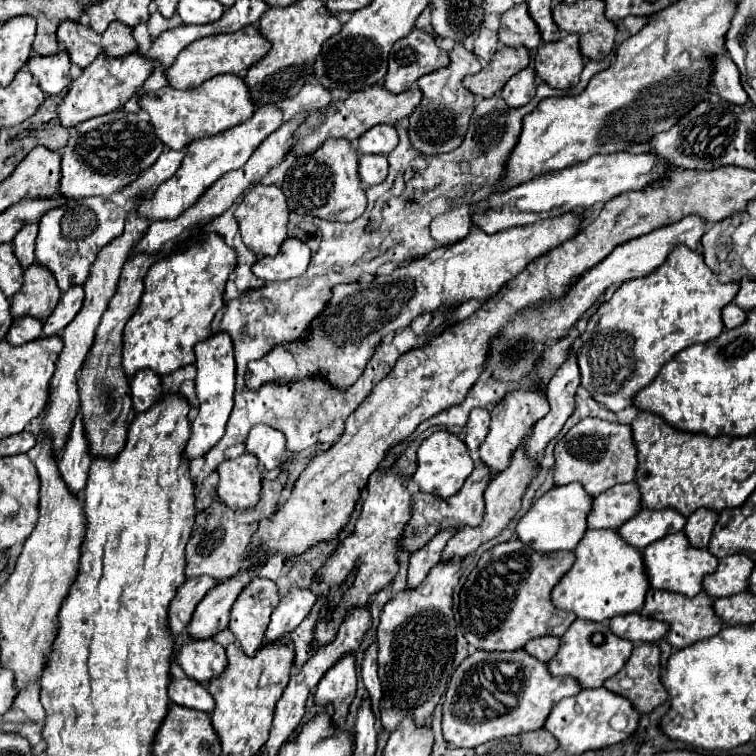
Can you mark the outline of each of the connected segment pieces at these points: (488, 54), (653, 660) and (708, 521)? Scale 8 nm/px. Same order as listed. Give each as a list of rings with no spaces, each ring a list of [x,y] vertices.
[[[481,28],[479,30],[479,36],[475,40],[475,54],[487,64],[493,58],[493,54],[497,52],[497,48],[499,48],[497,32],[491,32],[487,28]]]
[[[637,644],[629,662],[615,676],[604,682],[608,690],[633,700],[633,706],[641,714],[649,714],[653,708],[667,700],[667,690],[661,684],[661,650],[657,644]]]
[[[699,508],[695,510],[689,518],[687,518],[687,526],[685,526],[685,534],[689,538],[689,542],[695,546],[695,548],[707,548],[709,540],[711,540],[711,534],[713,534],[713,528],[717,524],[717,512],[713,510],[705,510],[705,508]]]

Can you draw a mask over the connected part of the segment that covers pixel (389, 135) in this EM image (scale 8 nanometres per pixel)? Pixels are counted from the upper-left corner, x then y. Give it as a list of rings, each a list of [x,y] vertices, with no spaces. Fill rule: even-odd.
[[[373,126],[359,138],[361,154],[389,154],[397,146],[397,130],[395,126]]]

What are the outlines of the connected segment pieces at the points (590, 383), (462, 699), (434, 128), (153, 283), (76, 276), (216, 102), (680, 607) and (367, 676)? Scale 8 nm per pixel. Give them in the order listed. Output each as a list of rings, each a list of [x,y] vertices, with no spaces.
[[[687,246],[675,248],[665,264],[651,274],[623,282],[589,318],[587,330],[575,342],[581,386],[611,412],[631,406],[633,396],[645,388],[677,352],[715,340],[723,328],[731,330],[745,322],[745,312],[733,304],[737,288],[739,282],[723,284],[717,274],[709,272],[703,256],[695,250]]]
[[[485,652],[467,656],[451,676],[443,704],[443,736],[455,748],[477,748],[483,742],[543,728],[553,706],[581,692],[575,678],[551,676],[547,664],[529,652]]]
[[[455,44],[455,48],[449,52],[449,58],[451,64],[447,68],[441,68],[417,80],[417,86],[423,92],[423,100],[409,116],[407,130],[413,148],[423,156],[437,156],[457,150],[465,138],[471,114],[475,110],[473,94],[463,86],[463,78],[469,74],[477,74],[481,70],[481,62],[473,52],[465,50],[463,44]]]
[[[209,232],[203,242],[185,244],[179,252],[149,268],[141,304],[123,332],[123,368],[131,378],[131,400],[135,412],[147,412],[163,396],[159,376],[195,364],[193,348],[197,342],[211,336],[211,320],[223,308],[225,282],[233,270],[235,250],[215,232]]]
[[[103,196],[67,200],[65,204],[51,208],[39,222],[35,248],[37,264],[47,266],[55,274],[61,292],[67,292],[75,284],[83,284],[89,276],[91,264],[97,258],[97,252],[123,232],[125,214],[125,208],[115,206]]]
[[[235,74],[215,76],[191,90],[173,90],[171,86],[167,86],[157,92],[143,94],[141,108],[149,114],[155,134],[171,150],[181,150],[183,146],[187,146],[197,138],[213,136],[231,126],[237,126],[245,122],[249,116],[253,116],[255,112],[249,86],[241,76],[235,76]]]
[[[651,588],[647,598],[645,598],[645,606],[641,610],[641,616],[669,622],[671,630],[667,634],[667,640],[675,650],[681,650],[685,646],[691,646],[693,642],[711,638],[711,636],[719,634],[719,630],[723,628],[723,620],[713,612],[713,598],[707,592],[701,592],[695,598],[687,598],[687,596],[681,596],[677,592],[661,592],[661,590]]]
[[[371,644],[365,652],[365,660],[363,660],[363,666],[361,666],[361,678],[363,678],[363,684],[369,692],[369,702],[371,702],[371,708],[373,712],[377,714],[377,720],[379,720],[379,704],[381,704],[381,680],[377,676],[377,644]]]

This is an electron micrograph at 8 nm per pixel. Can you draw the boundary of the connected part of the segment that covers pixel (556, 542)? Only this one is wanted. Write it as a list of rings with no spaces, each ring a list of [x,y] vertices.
[[[581,484],[555,486],[545,496],[541,496],[531,510],[517,524],[517,538],[525,544],[535,542],[539,552],[557,552],[557,550],[575,550],[581,542],[581,536],[587,532],[587,514],[591,512],[593,496],[583,490]]]

